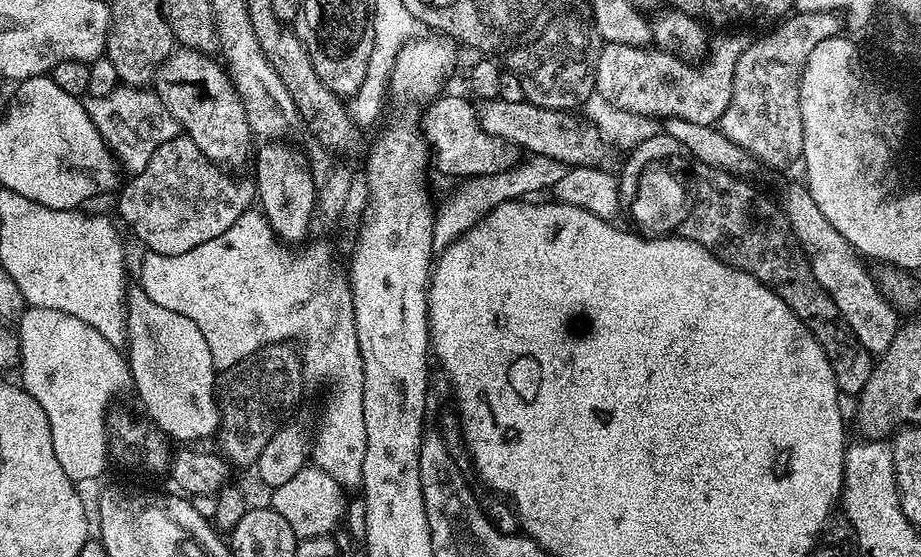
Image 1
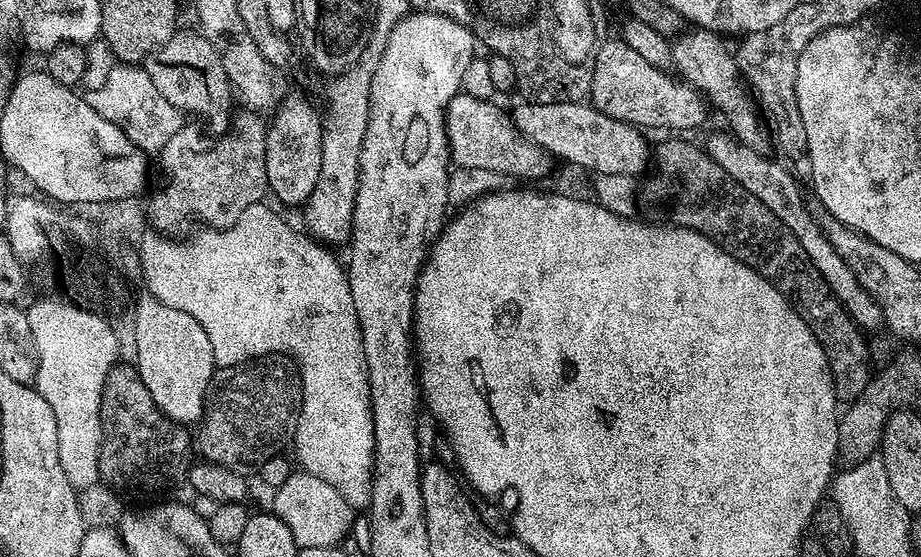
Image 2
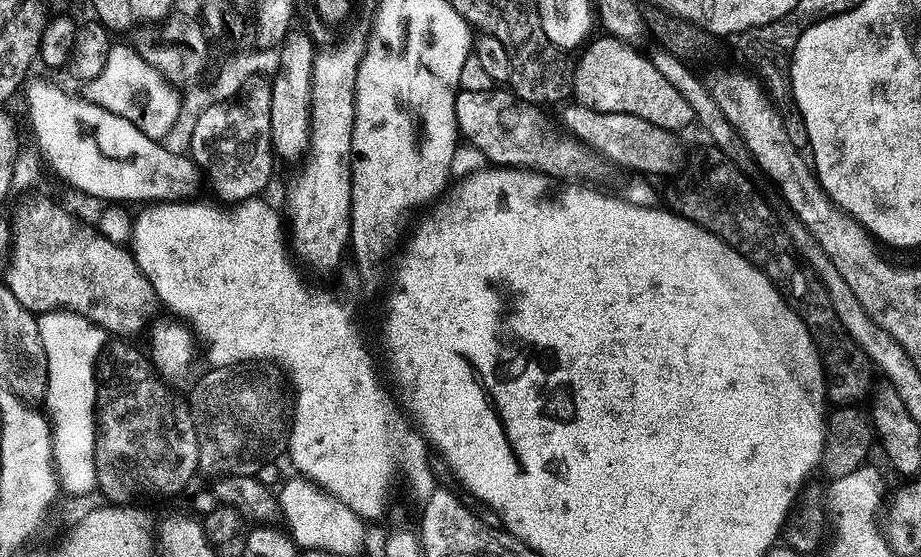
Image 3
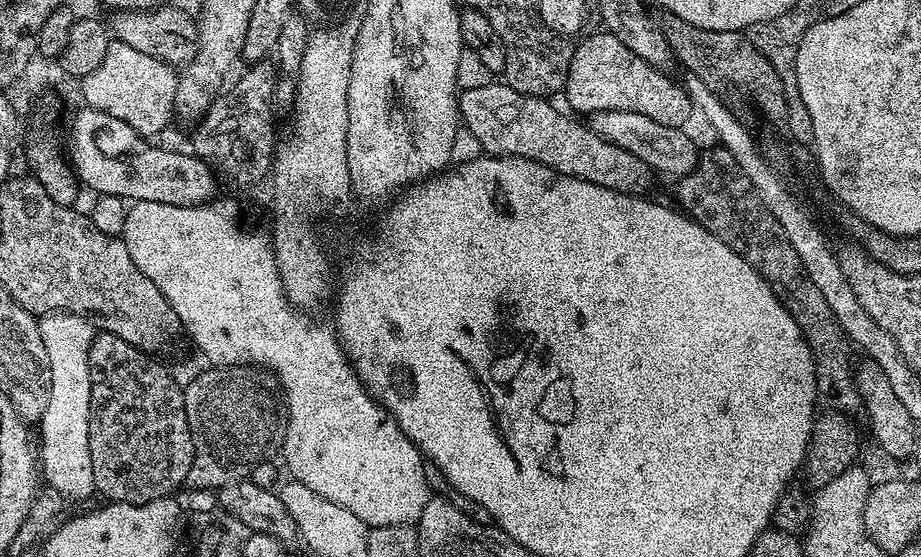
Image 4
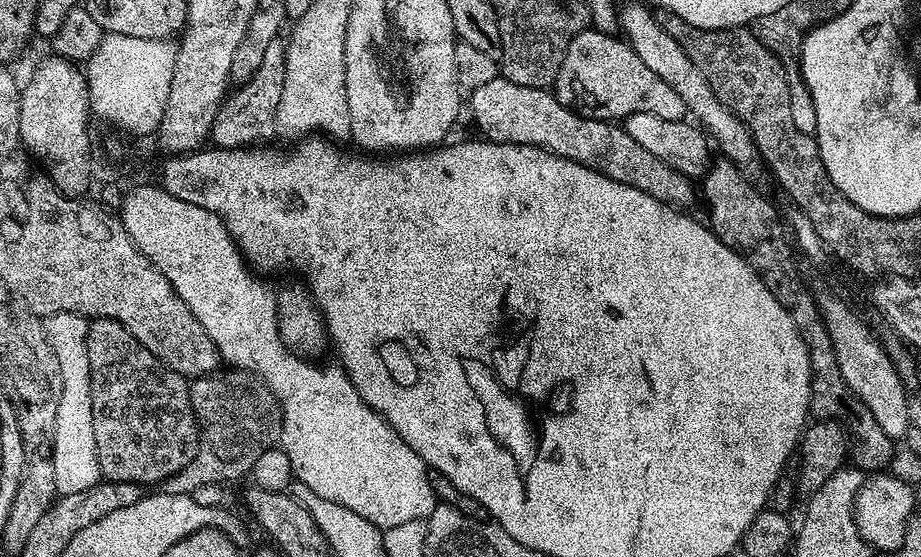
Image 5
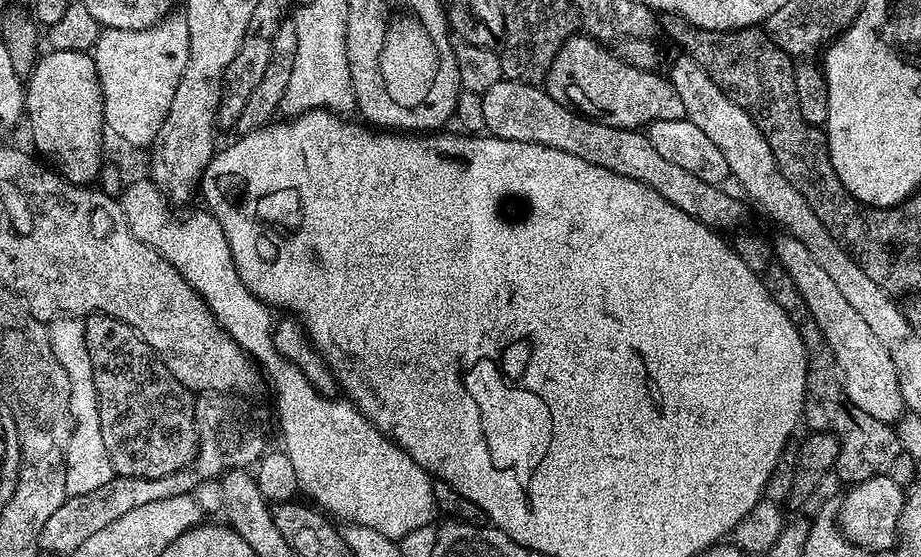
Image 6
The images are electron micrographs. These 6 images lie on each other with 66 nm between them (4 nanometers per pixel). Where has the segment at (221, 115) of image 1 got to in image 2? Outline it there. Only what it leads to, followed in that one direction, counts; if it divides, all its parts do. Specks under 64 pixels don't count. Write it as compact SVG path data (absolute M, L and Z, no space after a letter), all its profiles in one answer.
M199 31L173 32L172 37L156 49L154 59L160 64L151 65L152 81L156 83L158 90L162 90L166 100L179 108L181 113L220 116L227 110L230 85L224 63L220 60L220 53Z

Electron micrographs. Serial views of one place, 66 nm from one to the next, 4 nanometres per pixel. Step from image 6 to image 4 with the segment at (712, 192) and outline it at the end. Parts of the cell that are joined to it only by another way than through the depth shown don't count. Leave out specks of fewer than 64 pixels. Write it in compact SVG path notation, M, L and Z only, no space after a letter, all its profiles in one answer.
M493 82L478 90L461 91L458 116L489 156L524 156L550 166L563 176L579 176L615 192L640 194L643 188L651 186L654 173L647 164L604 140L591 127L584 125L583 128L578 121L571 120L576 119L571 115L563 116L552 103L543 96L518 94L507 82Z

